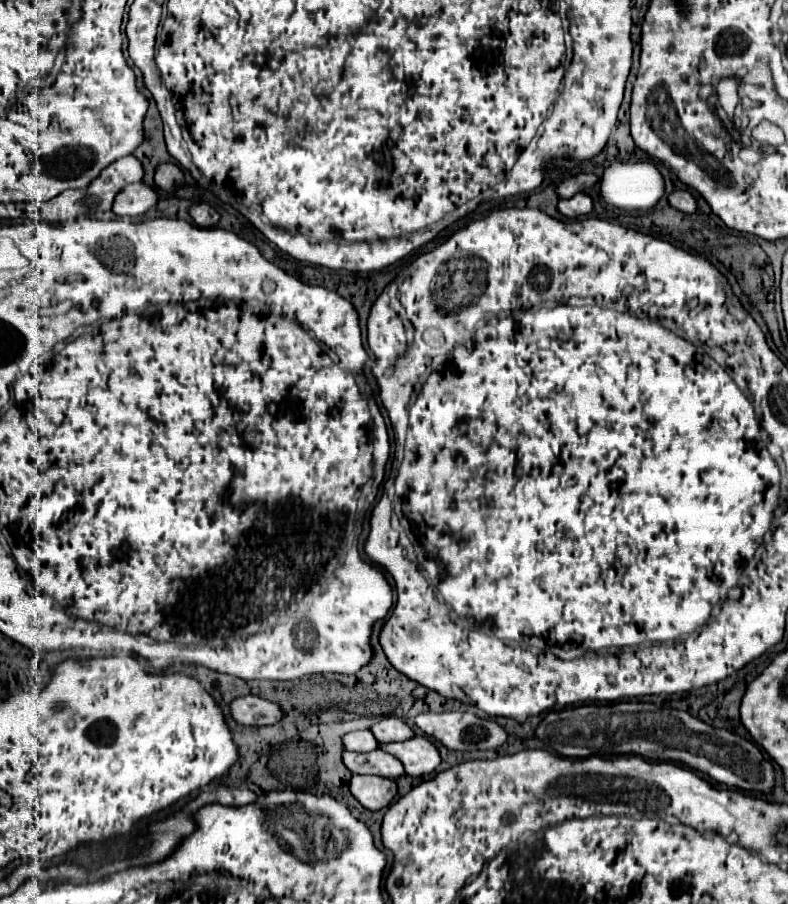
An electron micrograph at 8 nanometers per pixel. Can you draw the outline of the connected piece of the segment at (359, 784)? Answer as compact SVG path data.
M353 774L349 780L349 790L367 810L381 810L389 806L391 800L397 796L395 780L383 776Z

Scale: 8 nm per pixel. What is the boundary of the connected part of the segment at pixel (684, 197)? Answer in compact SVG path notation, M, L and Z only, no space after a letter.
M675 190L669 194L669 204L683 214L693 214L697 210L695 198L687 190Z

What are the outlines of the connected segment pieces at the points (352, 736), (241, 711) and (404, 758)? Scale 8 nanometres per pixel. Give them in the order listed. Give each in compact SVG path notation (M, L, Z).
M355 730L343 736L343 746L345 750L355 750L355 752L369 752L377 748L377 740L371 736L369 730Z
M241 696L229 704L231 718L243 726L267 726L281 720L281 708L259 696Z
M413 736L407 742L393 742L385 746L379 744L379 748L389 754L395 754L397 760L401 760L407 776L423 778L435 772L435 768L441 764L437 748L425 736Z

